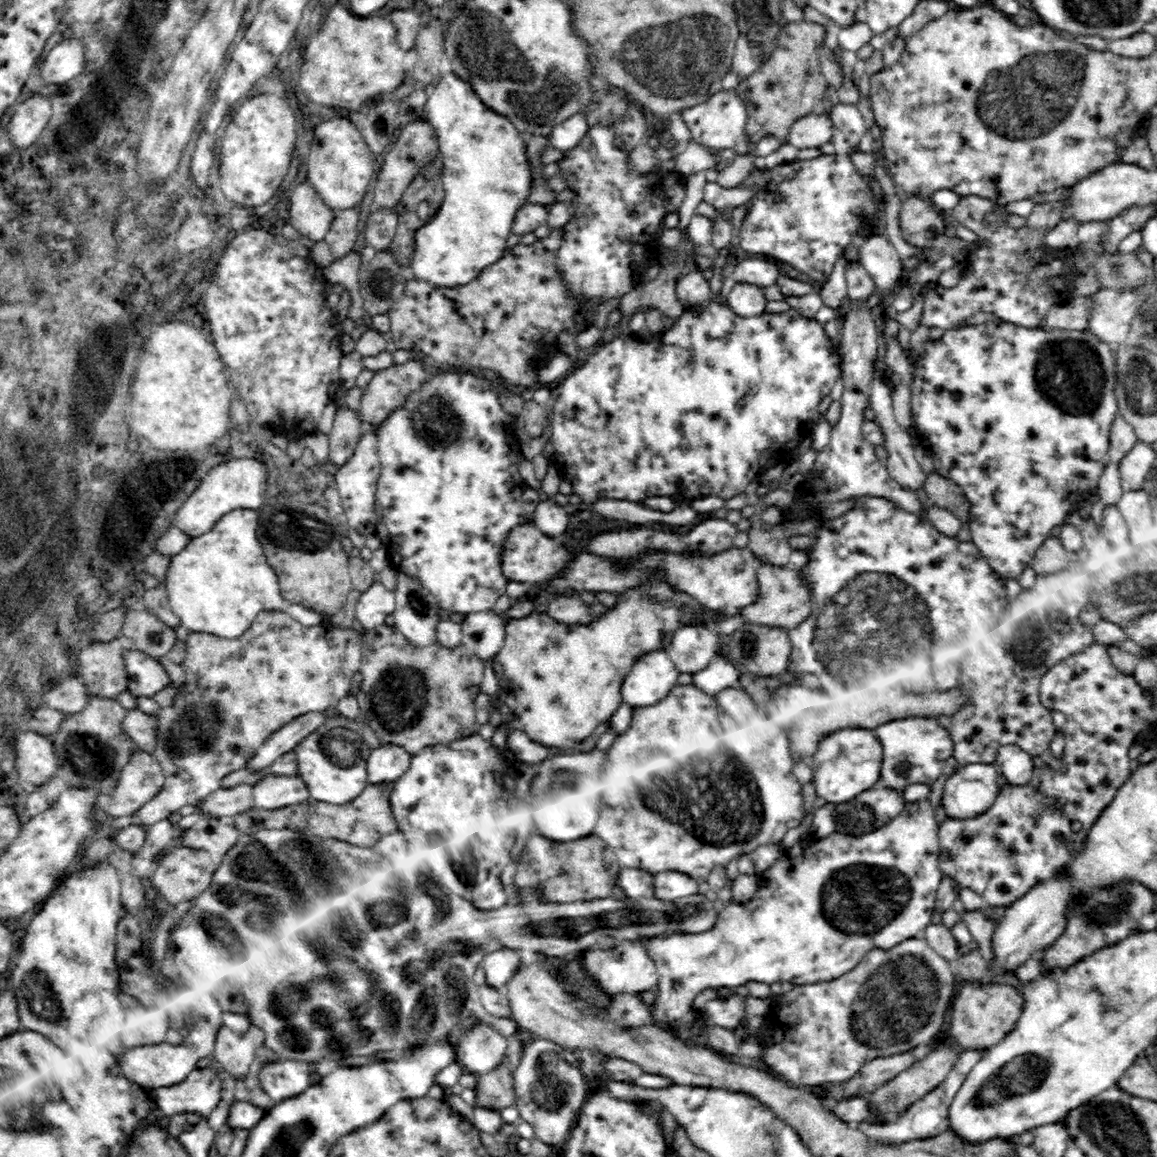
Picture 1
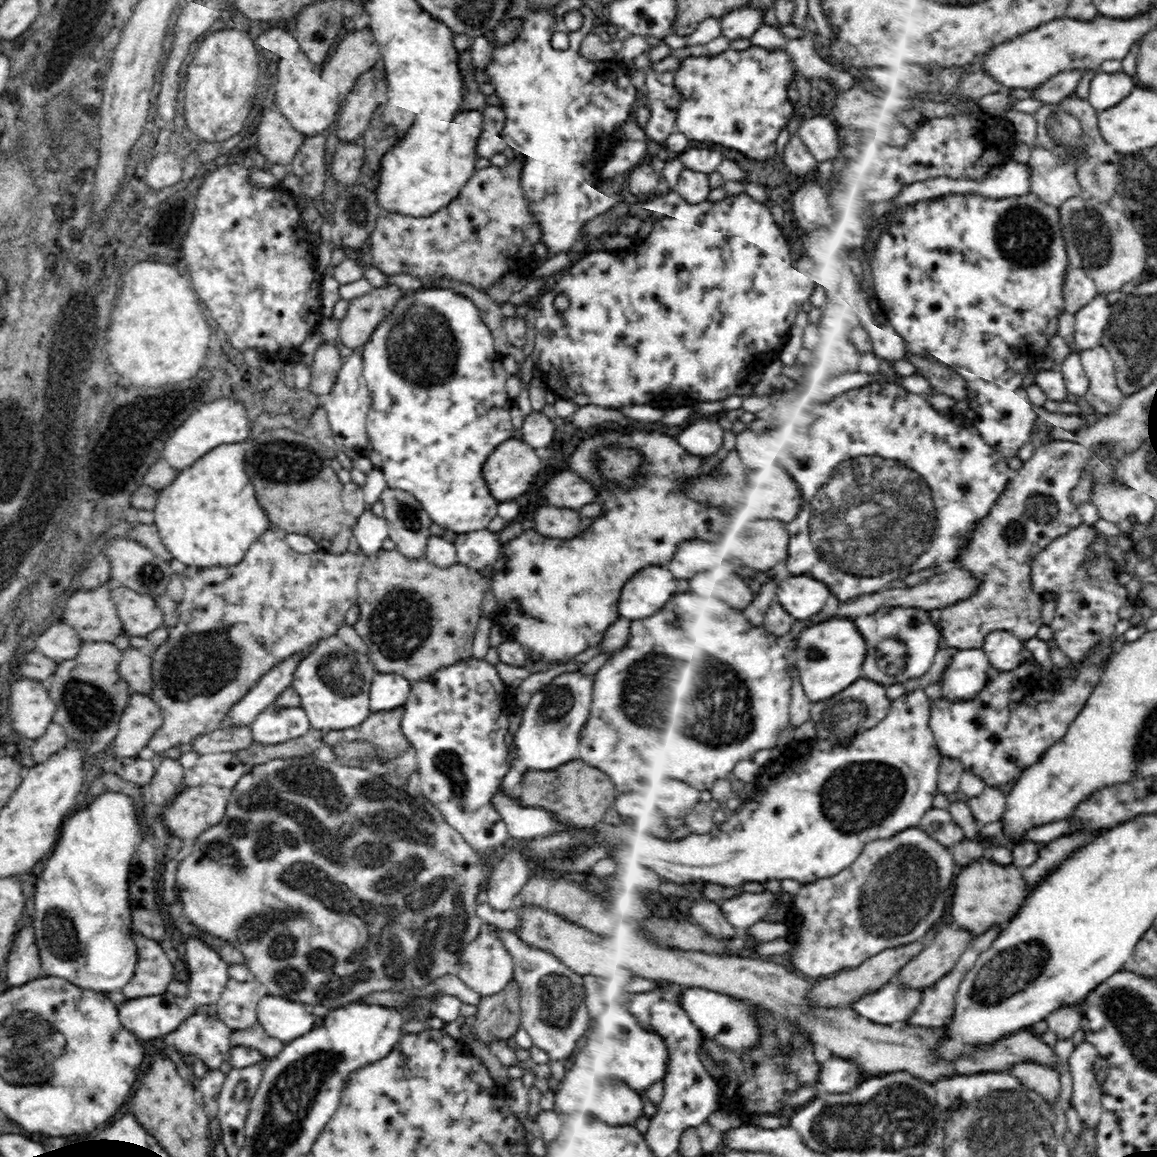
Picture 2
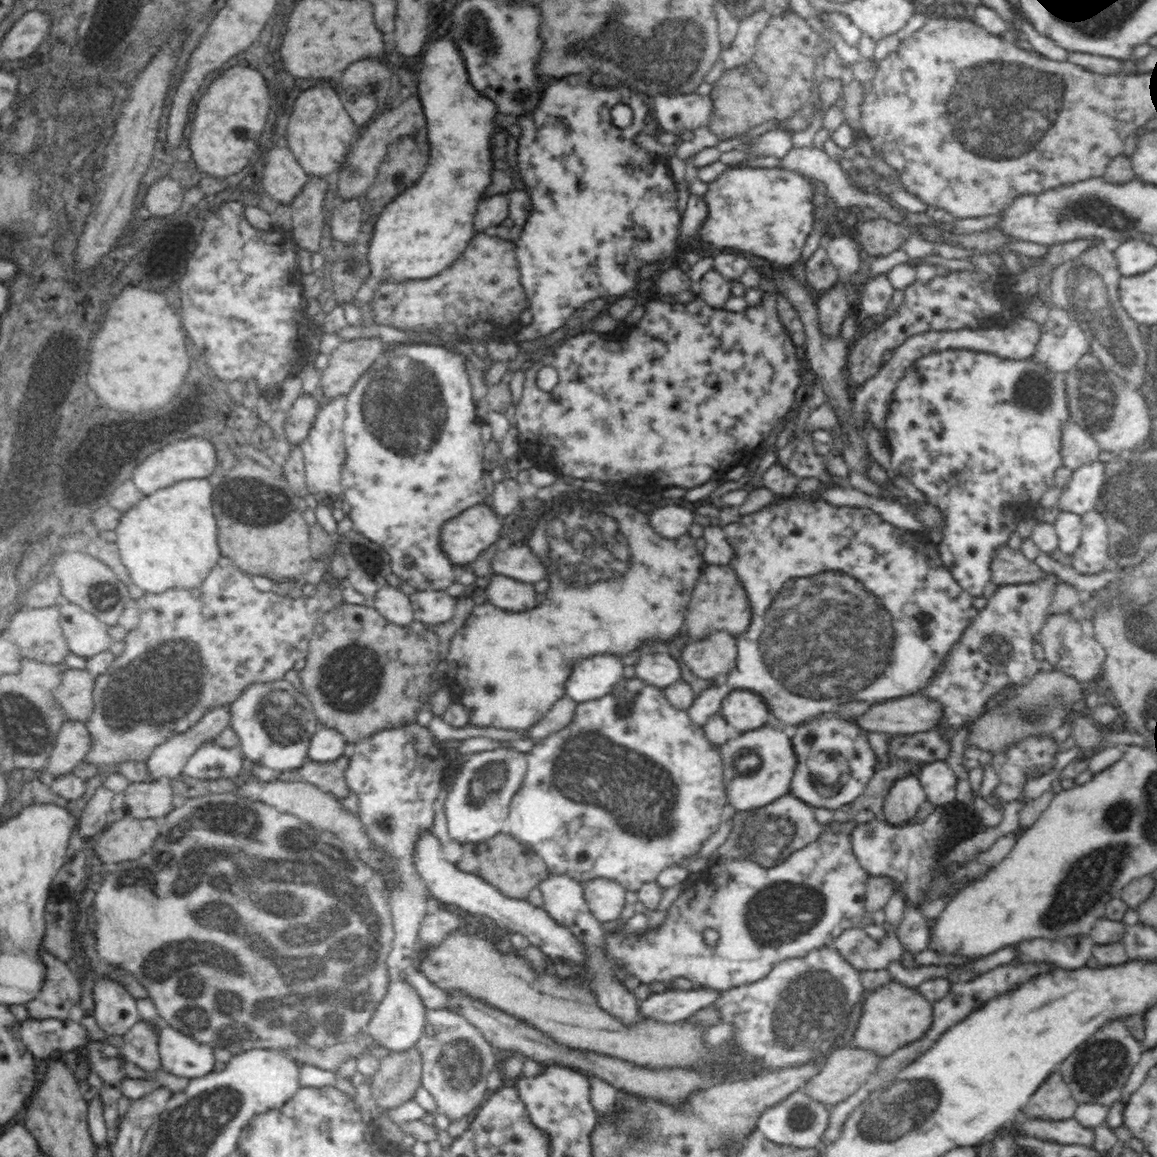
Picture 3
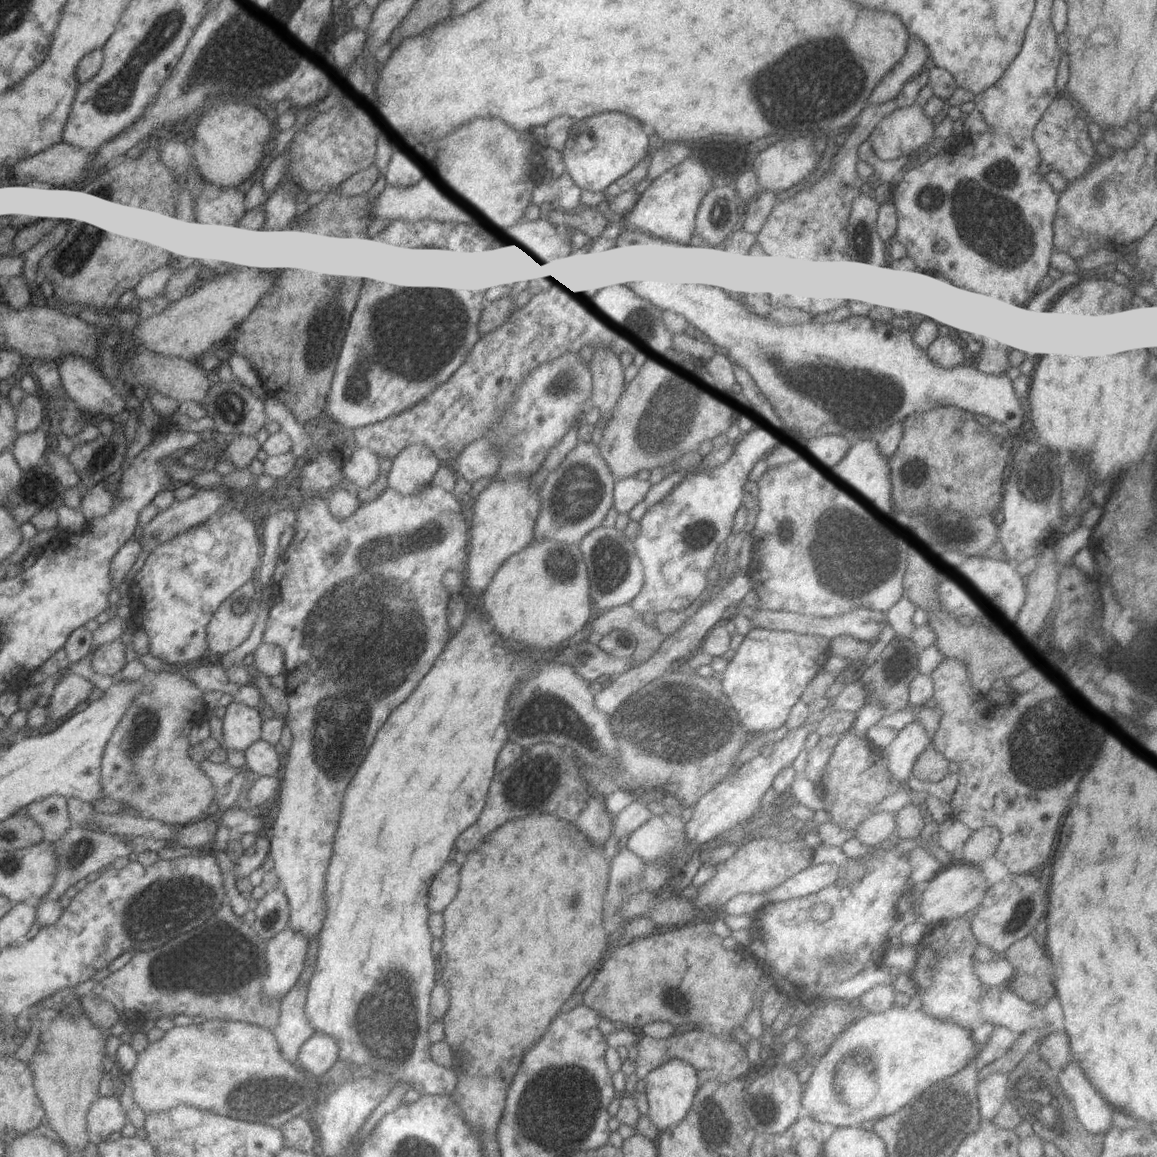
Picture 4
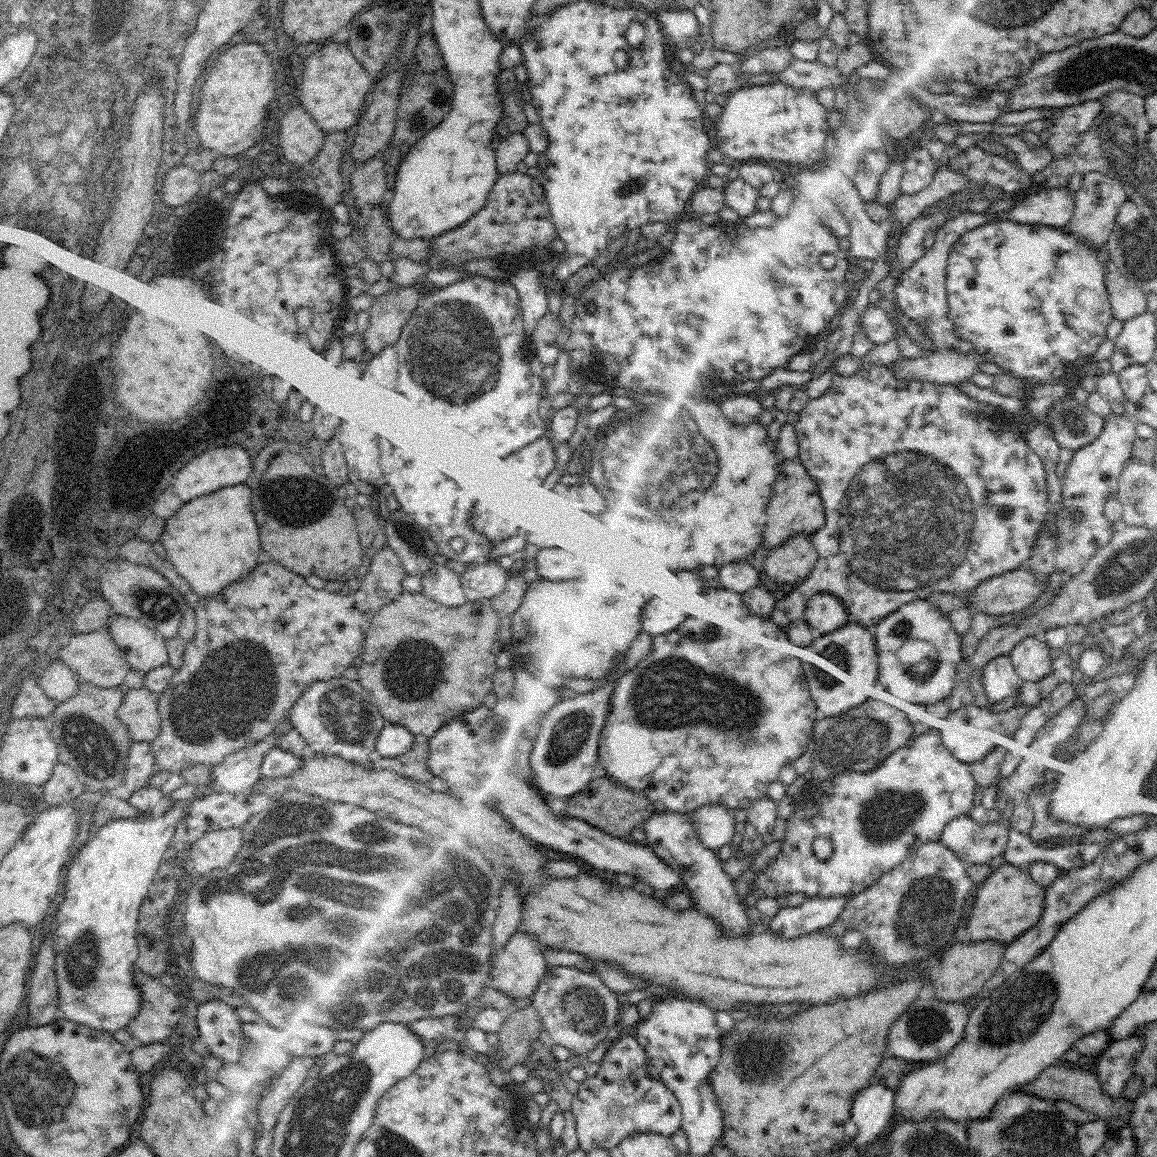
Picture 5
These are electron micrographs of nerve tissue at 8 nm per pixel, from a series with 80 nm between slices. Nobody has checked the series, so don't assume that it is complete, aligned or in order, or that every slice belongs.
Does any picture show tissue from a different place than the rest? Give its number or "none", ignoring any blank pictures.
4

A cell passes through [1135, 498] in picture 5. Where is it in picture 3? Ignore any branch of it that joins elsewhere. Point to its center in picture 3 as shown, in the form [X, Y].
[1070, 649]

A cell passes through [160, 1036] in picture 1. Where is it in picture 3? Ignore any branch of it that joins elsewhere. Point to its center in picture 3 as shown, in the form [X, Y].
[61, 992]

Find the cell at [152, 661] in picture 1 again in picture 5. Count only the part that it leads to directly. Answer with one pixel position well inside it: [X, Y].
[147, 650]

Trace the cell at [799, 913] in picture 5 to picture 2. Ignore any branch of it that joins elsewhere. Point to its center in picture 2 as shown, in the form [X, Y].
[747, 909]

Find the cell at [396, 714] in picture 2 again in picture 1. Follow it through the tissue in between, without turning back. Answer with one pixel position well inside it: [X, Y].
[363, 821]

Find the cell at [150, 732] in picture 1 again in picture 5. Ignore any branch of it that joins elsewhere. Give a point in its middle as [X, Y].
[139, 711]

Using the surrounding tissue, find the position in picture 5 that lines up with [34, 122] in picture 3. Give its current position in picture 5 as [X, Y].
[43, 133]

